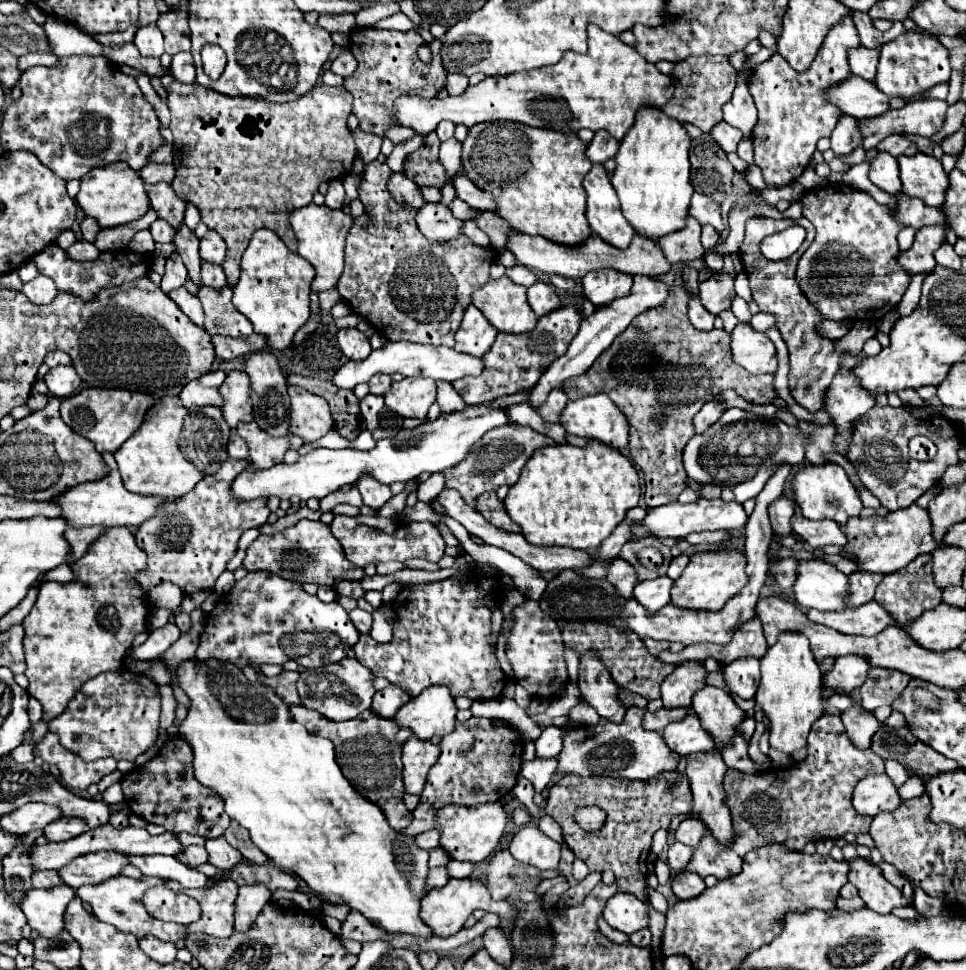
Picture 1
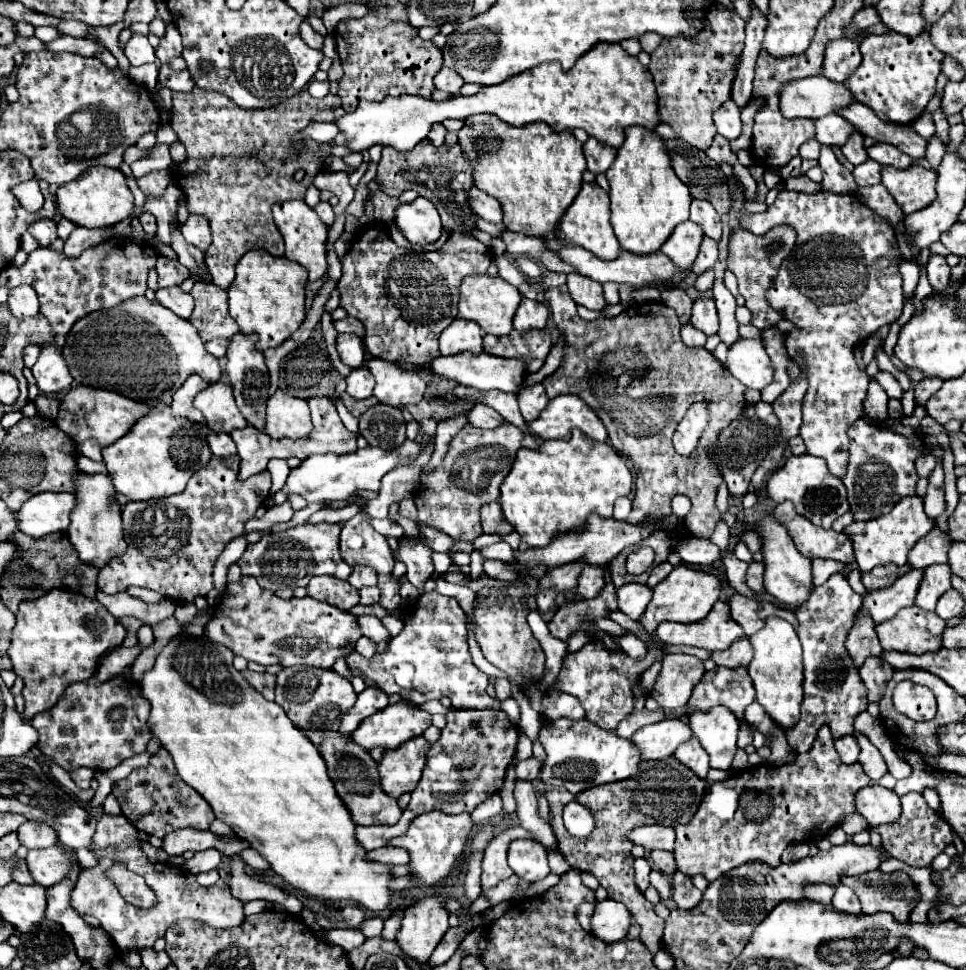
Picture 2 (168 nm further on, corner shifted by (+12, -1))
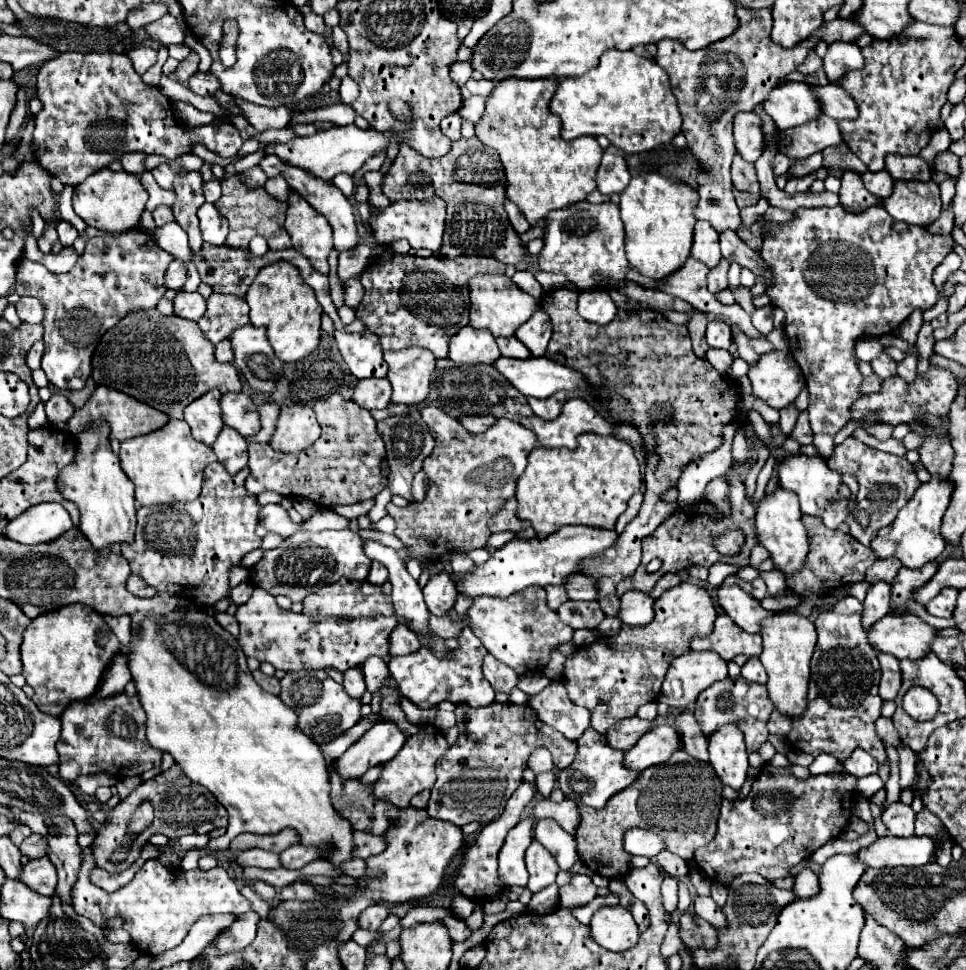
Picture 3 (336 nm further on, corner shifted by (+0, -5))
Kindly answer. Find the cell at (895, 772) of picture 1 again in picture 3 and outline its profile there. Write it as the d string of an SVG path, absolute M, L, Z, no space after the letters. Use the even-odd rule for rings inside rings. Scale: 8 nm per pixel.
M853 596L837 602L833 610L821 612L815 620L819 634L815 654L811 658L811 682L807 708L803 716L793 718L787 740L791 748L819 756L833 754L839 762L845 762L853 748L863 748L881 764L887 754L883 742L875 732L875 720L881 716L879 686L879 660L877 650L867 642L867 632L861 626L861 602Z

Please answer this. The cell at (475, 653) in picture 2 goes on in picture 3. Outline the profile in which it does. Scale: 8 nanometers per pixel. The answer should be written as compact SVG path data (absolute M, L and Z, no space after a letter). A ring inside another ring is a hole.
M539 748L531 754L529 758L529 768L533 770L535 776L539 776L541 772L549 772L553 770L553 760L551 760L551 754L545 750L545 748Z

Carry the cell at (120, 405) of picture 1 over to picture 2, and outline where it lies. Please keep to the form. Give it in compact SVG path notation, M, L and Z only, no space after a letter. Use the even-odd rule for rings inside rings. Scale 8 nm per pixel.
M77 386L71 388L65 398L61 400L59 414L55 424L71 436L75 444L81 444L85 440L97 440L101 448L111 446L115 440L119 440L125 432L131 430L131 426L149 412L151 408L143 402L135 402L131 398L119 396L109 390L99 390L99 388L89 388L89 386Z

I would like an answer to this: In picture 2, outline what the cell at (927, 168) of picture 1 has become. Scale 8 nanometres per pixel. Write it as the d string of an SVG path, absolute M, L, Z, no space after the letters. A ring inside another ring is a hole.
M911 164L911 168L883 168L883 186L895 198L905 214L927 208L935 200L935 172L923 168L921 164Z

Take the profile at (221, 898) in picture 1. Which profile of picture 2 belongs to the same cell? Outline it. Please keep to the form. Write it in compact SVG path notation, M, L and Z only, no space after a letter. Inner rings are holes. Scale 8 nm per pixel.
M103 812L97 824L97 832L95 832L95 844L97 846L107 846L107 844L119 846L121 848L119 862L123 862L131 872L143 876L147 886L151 886L157 894L157 906L151 908L149 912L127 904L123 896L119 894L119 890L115 888L115 884L107 878L107 868L113 864L113 860L99 860L95 868L85 868L79 874L79 880L71 892L71 906L79 914L97 918L99 926L107 934L111 934L113 942L121 950L141 950L141 948L153 946L157 938L165 936L169 924L181 918L199 920L201 924L207 924L211 928L235 928L243 922L245 918L243 904L231 896L229 886L223 880L219 880L219 884L213 884L213 886L199 886L193 874L189 874L181 866L171 866L167 862L163 864L149 862L137 848L137 830L123 816L113 816L109 812Z

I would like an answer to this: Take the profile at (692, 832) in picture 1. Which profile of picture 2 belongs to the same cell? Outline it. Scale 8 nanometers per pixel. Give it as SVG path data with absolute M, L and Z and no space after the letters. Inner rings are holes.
M661 824L641 826L641 828L635 828L629 834L629 840L633 844L645 846L647 850L655 850L655 848L673 850L673 846L675 846L675 830L673 828L665 828Z

